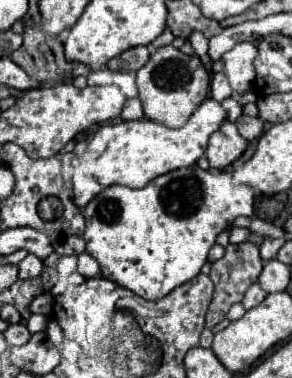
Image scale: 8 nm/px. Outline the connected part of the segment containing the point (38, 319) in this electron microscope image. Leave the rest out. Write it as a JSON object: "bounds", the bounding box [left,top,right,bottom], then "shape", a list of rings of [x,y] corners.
{"bounds":[27,314,47,334],"shape":[[[31,314],[31,318],[27,320],[27,328],[29,328],[31,334],[43,332],[45,330],[45,322],[47,322],[47,318],[43,314]]]}

